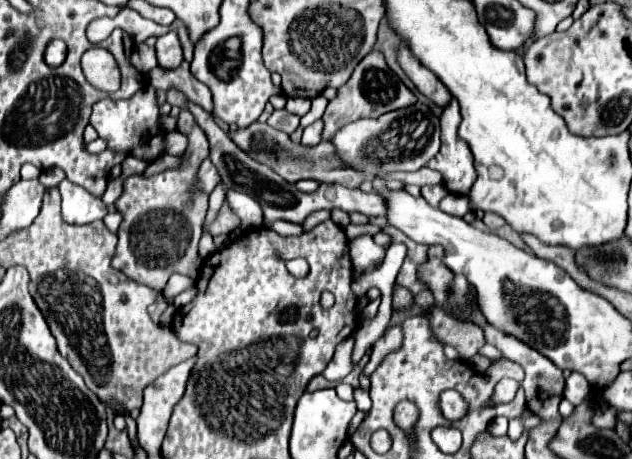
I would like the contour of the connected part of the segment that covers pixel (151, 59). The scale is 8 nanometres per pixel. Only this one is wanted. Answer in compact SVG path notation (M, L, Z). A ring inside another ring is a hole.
M145 42L137 44L137 48L131 54L131 64L141 72L147 74L151 68L157 66L157 58L155 58L155 50L151 46L147 46Z

